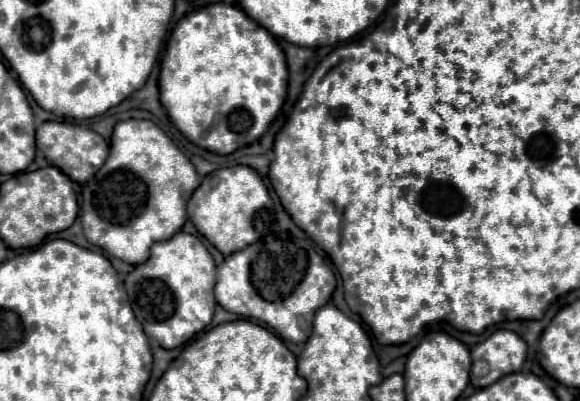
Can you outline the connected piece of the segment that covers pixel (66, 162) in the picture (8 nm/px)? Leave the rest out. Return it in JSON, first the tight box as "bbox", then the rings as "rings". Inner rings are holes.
{"bbox":[37,121,109,183],"rings":[[[45,121],[43,125],[37,127],[37,149],[45,155],[45,159],[59,167],[71,181],[75,183],[89,183],[93,175],[101,169],[101,165],[107,159],[109,145],[107,141],[85,127],[79,127],[75,123],[65,123],[65,121]]]}

